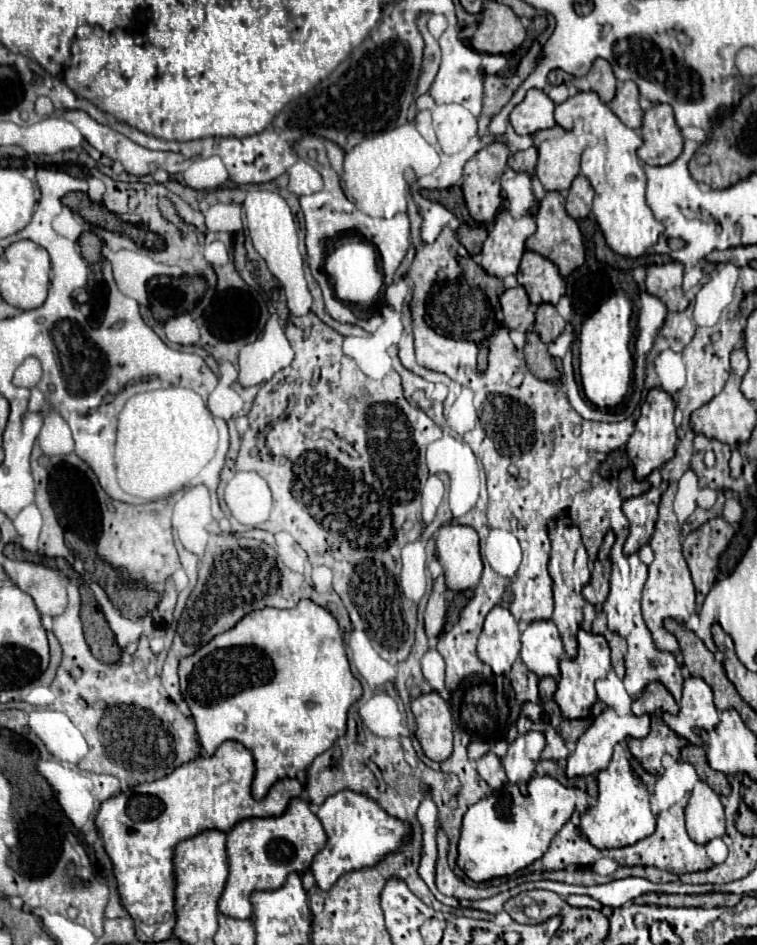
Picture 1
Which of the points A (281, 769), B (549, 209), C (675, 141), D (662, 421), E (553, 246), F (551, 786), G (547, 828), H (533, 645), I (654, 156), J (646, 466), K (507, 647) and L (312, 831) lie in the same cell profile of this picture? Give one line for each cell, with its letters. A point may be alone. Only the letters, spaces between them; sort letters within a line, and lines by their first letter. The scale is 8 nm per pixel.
A
B E
C I
D J
F G
H
K
L

